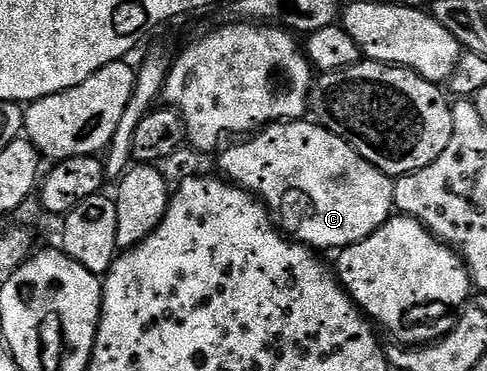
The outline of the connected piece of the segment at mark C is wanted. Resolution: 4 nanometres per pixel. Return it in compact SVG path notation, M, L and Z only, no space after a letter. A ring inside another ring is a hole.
M314 120L281 121L231 144L218 154L218 172L232 185L257 195L267 206L268 214L276 226L300 245L316 251L338 251L373 235L373 231L377 231L393 216L395 181L373 167L373 163L369 163L349 143L345 143L345 139L333 135Z

